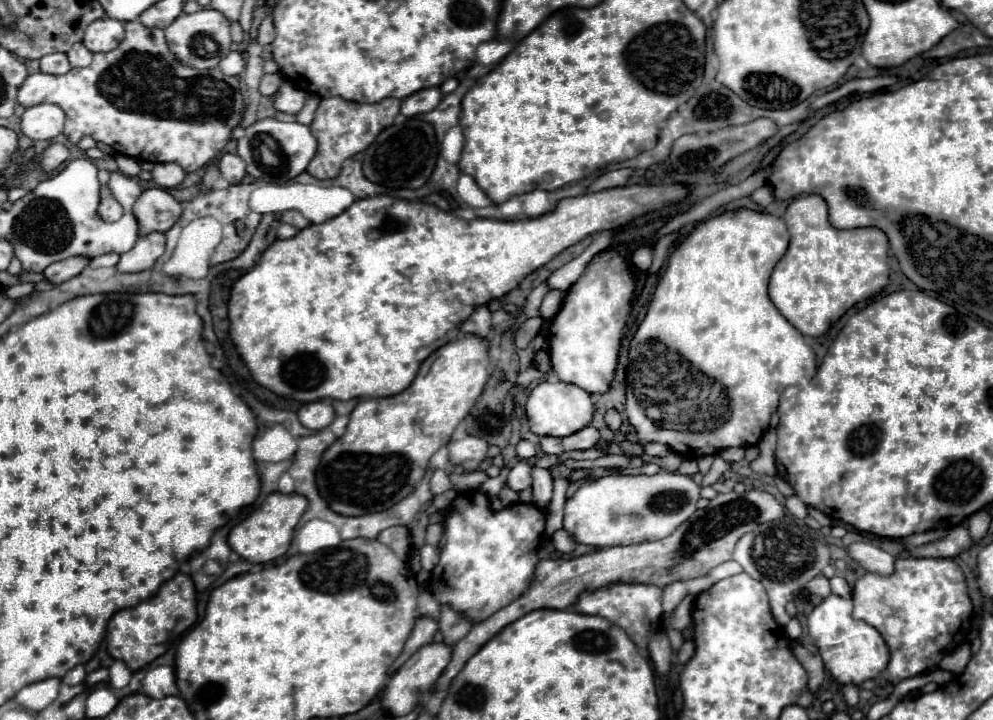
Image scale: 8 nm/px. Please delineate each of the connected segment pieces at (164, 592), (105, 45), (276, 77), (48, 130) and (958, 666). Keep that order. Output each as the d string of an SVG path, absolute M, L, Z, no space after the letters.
M175 574L171 580L159 588L159 592L133 608L119 610L107 624L107 652L115 660L123 660L131 672L137 672L151 664L157 656L165 654L169 648L171 632L177 624L181 630L187 630L195 624L197 610L195 610L195 586L187 574Z
M101 18L87 26L83 44L91 52L111 52L121 44L123 36L125 36L123 22L113 18Z
M281 72L265 74L263 80L261 80L261 88L259 88L259 92L261 92L263 96L273 96L273 94L279 90L279 86L281 86L283 82L285 82L285 78L283 78Z
M57 104L29 106L21 116L21 130L31 140L51 140L63 132L65 112Z
M963 644L957 650L953 650L951 654L947 654L941 662L939 662L939 670L951 672L951 674L961 674L963 668L967 666L967 660L971 660L971 644Z

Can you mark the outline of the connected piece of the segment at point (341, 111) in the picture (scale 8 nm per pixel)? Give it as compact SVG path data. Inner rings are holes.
M341 96L323 98L315 110L315 118L311 122L311 132L317 138L317 154L307 166L307 172L319 180L331 180L337 178L341 172L343 160L355 156L357 152L363 152L375 136L393 124L395 116L399 114L401 100L397 98L385 98L377 104L359 104L343 100Z

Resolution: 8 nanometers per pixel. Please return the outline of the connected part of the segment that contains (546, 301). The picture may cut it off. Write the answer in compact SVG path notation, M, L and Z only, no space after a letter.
M549 290L549 292L547 292L547 296L543 298L543 304L541 304L541 310L539 310L541 318L545 318L545 320L553 318L553 316L555 316L555 312L559 310L559 304L561 304L563 296L565 296L565 292L563 292L563 290Z

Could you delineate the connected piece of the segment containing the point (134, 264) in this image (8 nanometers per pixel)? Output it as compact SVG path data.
M151 232L147 236L139 236L135 246L121 254L119 264L115 266L117 272L141 272L155 264L155 260L165 252L165 234Z

